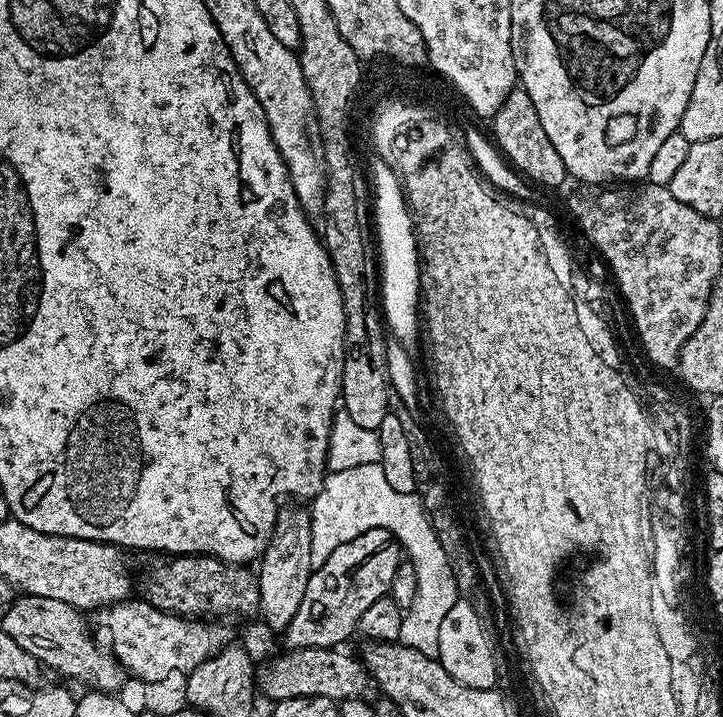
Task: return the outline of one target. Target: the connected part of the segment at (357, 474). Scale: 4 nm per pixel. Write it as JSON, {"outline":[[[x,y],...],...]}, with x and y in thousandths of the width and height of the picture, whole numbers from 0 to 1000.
{"outline":[[[526,647],[512,650],[490,650],[484,656],[467,656],[454,658],[448,665],[448,679],[444,681],[438,692],[429,699],[429,718],[432,732],[429,734],[429,784],[433,794],[443,792],[467,762],[481,759],[490,750],[495,750],[498,742],[531,736],[546,748],[555,766],[562,767],[563,780],[573,789],[578,801],[578,828],[573,840],[559,854],[559,866],[553,880],[552,897],[567,901],[591,915],[606,916],[606,879],[611,874],[611,868],[617,862],[617,855],[622,852],[622,845],[633,834],[631,823],[631,808],[625,799],[625,785],[620,782],[617,767],[606,756],[603,742],[598,736],[598,728],[592,724],[592,717],[581,700],[580,690],[550,689],[550,683],[544,683],[534,672],[534,661],[528,661]]]}

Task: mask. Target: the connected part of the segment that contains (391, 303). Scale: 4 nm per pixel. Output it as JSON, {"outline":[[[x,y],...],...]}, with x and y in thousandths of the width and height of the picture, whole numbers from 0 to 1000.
{"outline":[[[523,215],[515,216],[512,243],[517,259],[517,307],[526,351],[528,377],[528,410],[526,430],[541,470],[553,478],[564,492],[574,492],[578,483],[578,455],[581,456],[580,339],[573,319],[573,304],[563,286],[557,255],[541,232]]]}

